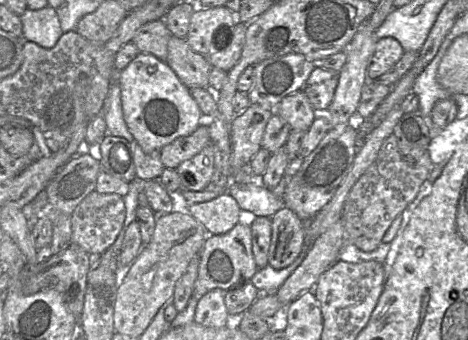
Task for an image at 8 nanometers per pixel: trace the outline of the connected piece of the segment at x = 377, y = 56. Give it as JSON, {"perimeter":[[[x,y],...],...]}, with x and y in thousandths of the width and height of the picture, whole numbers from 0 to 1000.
{"perimeter":[[[838,109],[808,115],[782,203],[784,235],[799,238],[833,209],[861,159],[863,144],[846,115]]]}

